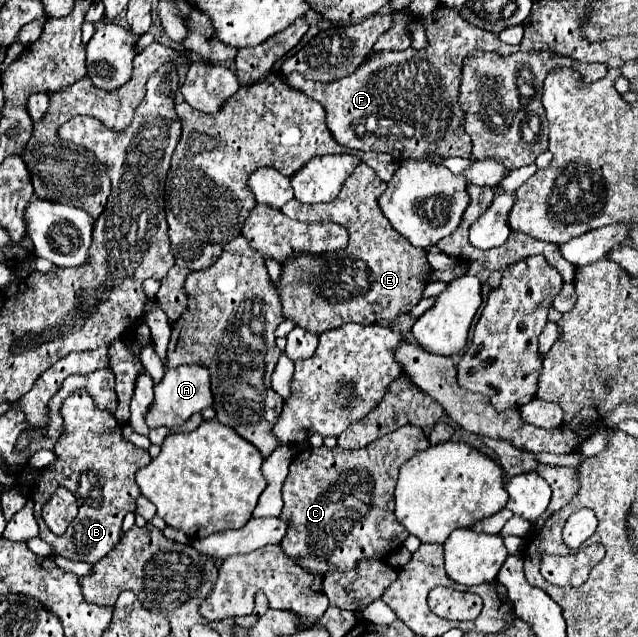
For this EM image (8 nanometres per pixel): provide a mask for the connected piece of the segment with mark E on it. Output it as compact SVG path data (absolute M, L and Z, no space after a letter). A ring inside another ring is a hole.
M360 162L332 202L300 204L298 200L290 200L282 206L282 212L292 220L336 222L350 234L346 250L338 250L338 254L294 258L294 262L282 266L282 282L276 284L276 288L282 298L284 318L294 320L300 328L320 336L326 330L350 322L374 324L378 320L402 316L420 302L420 294L428 284L422 282L422 274L428 274L426 250L418 250L406 242L406 238L390 226L382 210L378 210L376 202L384 186L386 184L374 170Z

